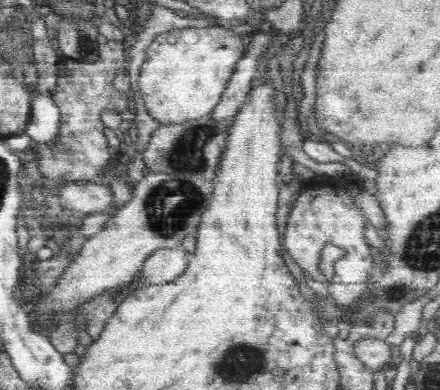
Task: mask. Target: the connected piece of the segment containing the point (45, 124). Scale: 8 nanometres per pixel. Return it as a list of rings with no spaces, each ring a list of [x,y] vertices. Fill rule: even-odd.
[[[40,94],[31,102],[31,113],[27,121],[26,133],[36,143],[49,145],[53,137],[57,137],[60,111],[52,96]]]

